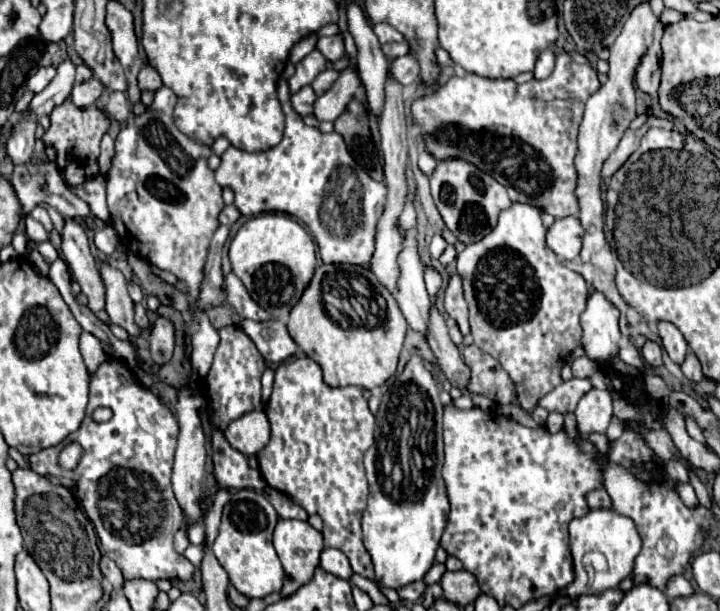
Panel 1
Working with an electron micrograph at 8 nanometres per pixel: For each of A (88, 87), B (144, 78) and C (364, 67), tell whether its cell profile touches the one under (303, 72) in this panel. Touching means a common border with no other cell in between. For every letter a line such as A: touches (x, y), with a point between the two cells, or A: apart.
A: apart
B: apart
C: apart

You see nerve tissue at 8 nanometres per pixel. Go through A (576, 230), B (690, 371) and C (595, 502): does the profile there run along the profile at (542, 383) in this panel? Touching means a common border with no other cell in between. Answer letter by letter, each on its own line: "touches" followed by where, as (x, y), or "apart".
A: touches (552, 250)
B: apart
C: apart

